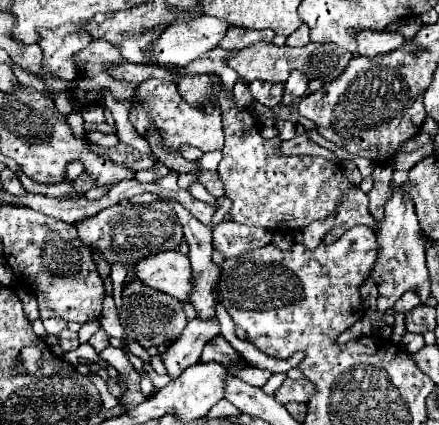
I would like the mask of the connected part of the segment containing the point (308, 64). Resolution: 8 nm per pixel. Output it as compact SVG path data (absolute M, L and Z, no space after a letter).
M257 41L241 51L231 51L227 57L225 57L225 63L237 71L237 75L245 81L245 83L251 83L255 79L261 79L261 81L271 81L271 83L285 83L287 77L289 77L289 71L291 69L299 69L303 71L309 79L323 79L323 83L327 85L329 81L337 79L343 71L345 71L345 65L349 63L353 55L347 53L345 49L337 47L337 45L321 45L321 43L309 43L301 49L297 47L277 47L273 43L265 43L265 41Z

